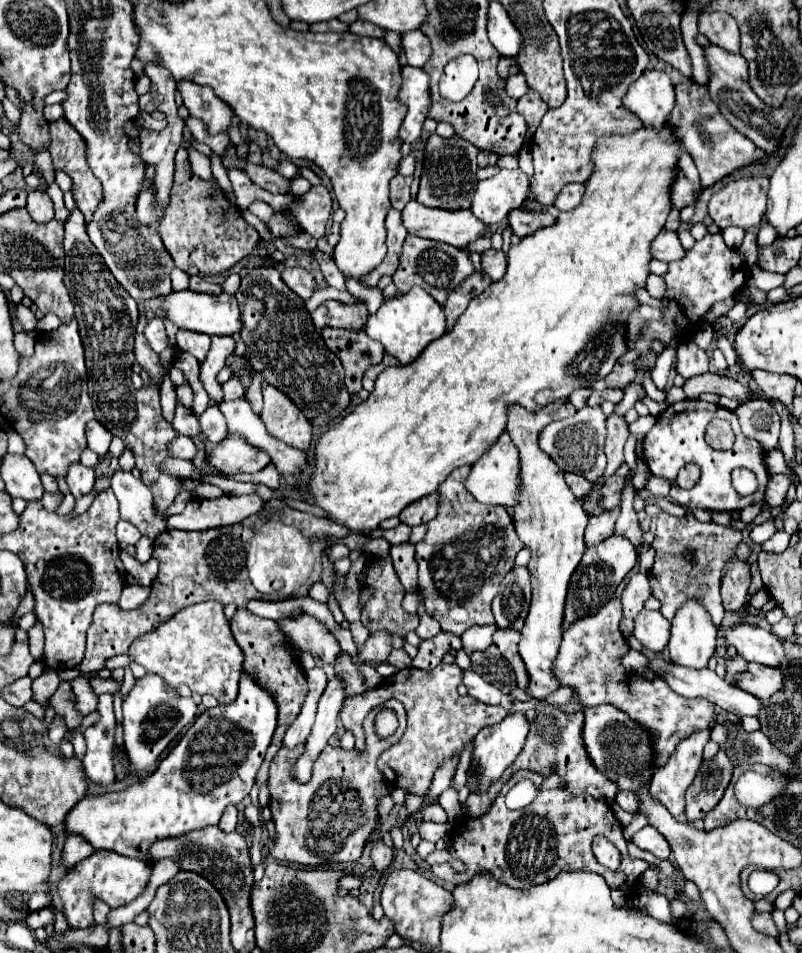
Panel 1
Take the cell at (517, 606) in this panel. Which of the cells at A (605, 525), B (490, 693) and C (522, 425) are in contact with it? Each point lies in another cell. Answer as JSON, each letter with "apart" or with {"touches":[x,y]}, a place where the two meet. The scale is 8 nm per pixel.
{"A":"apart","B":"apart","C":{"touches":[530,597]}}

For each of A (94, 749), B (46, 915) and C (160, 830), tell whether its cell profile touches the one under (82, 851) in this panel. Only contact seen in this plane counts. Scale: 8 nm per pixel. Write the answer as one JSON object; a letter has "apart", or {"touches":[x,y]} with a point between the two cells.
{"A":"apart","B":"apart","C":{"touches":[85,839]}}

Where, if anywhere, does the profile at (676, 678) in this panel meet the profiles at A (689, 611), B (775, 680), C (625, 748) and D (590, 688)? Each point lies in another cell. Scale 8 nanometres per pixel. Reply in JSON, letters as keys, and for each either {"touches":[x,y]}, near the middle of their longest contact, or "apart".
{"A":{"touches":[689,666]},"B":{"touches":[750,693]},"C":"apart","D":{"touches":[684,695]}}

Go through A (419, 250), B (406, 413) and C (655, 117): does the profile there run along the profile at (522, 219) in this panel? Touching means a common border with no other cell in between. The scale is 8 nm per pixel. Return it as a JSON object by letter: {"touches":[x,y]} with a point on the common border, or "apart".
{"A":"apart","B":{"touches":[538,229]},"C":"apart"}

